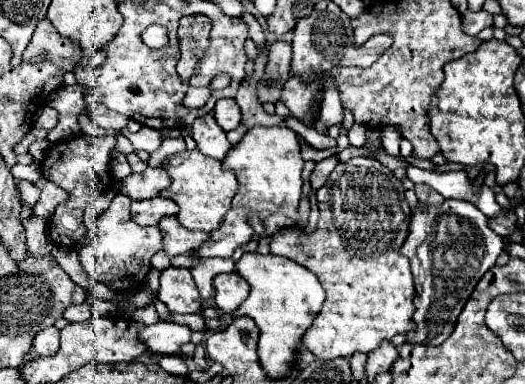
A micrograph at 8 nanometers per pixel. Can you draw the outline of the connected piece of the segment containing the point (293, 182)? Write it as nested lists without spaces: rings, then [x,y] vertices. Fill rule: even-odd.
[[[255,126],[245,132],[241,142],[229,150],[223,160],[225,170],[233,170],[239,182],[239,192],[233,198],[231,210],[225,214],[219,230],[211,232],[209,240],[203,242],[195,254],[199,258],[229,258],[235,248],[247,244],[253,238],[253,228],[247,224],[253,212],[269,212],[269,214],[285,214],[291,220],[299,222],[299,198],[301,198],[301,172],[303,158],[297,134],[287,126]]]

